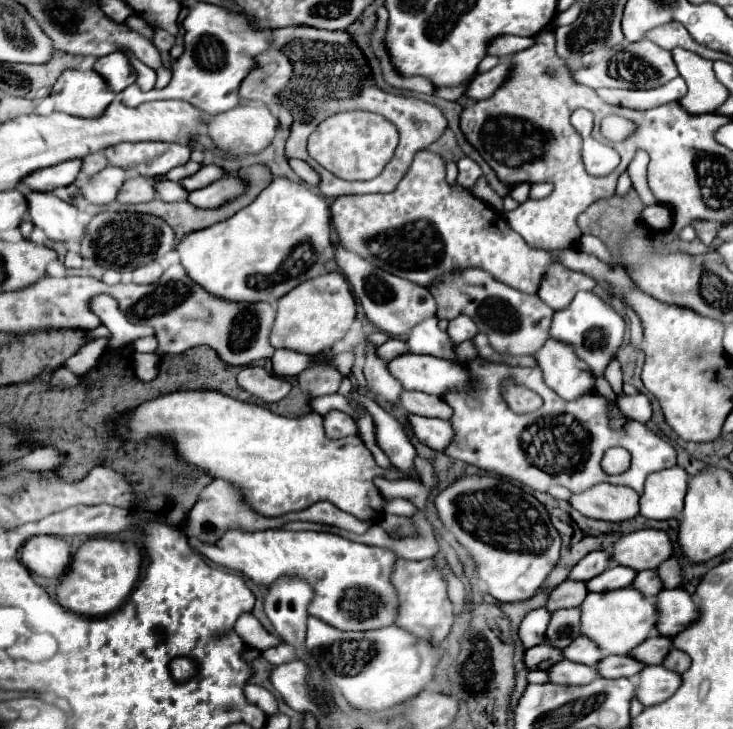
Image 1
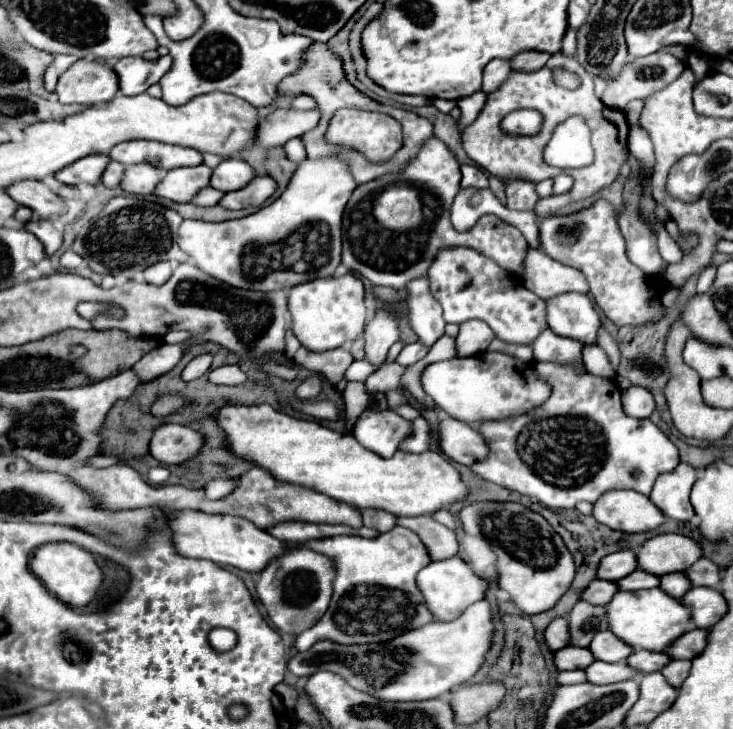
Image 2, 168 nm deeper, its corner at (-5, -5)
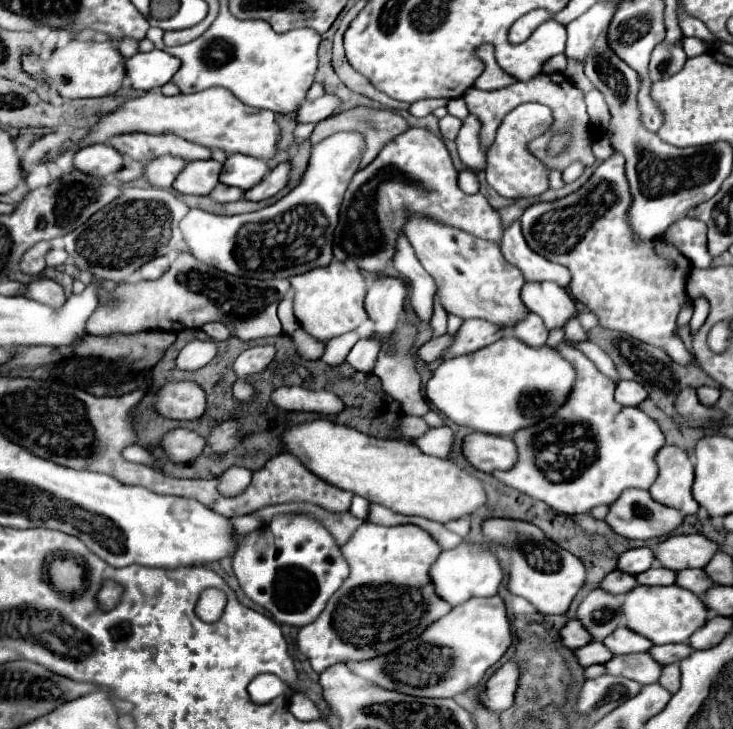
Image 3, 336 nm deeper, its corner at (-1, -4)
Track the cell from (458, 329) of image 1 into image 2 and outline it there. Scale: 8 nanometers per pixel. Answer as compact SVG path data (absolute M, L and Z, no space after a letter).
M467 320L467 322L463 322L461 328L459 328L459 336L455 340L457 358L475 356L475 354L487 350L487 346L491 344L493 338L495 338L493 330L483 320Z

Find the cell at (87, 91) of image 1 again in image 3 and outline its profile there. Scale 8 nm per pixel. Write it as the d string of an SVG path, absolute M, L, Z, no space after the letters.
M69 41L67 47L61 47L53 51L53 55L47 61L31 59L29 55L23 57L23 69L33 73L35 67L39 71L45 71L47 77L53 81L55 89L65 99L79 99L79 97L107 97L113 95L125 79L123 71L123 57L113 49L113 41Z

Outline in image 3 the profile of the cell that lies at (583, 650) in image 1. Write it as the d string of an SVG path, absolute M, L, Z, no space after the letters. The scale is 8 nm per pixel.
M617 627L611 635L607 635L603 639L603 645L607 645L607 649L613 655L629 655L629 653L641 653L647 651L653 643L633 631L629 631L627 627Z

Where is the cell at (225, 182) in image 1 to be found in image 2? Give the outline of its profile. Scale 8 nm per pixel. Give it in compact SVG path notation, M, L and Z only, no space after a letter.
M257 176L257 178L253 178L253 182L249 182L247 188L225 194L223 202L219 202L219 204L227 206L229 210L239 210L239 208L249 208L249 206L257 208L267 198L271 198L275 190L277 190L277 182L273 178Z

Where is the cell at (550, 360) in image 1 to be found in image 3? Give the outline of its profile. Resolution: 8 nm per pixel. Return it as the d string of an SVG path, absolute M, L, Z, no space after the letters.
M529 313L529 317L525 321L521 321L521 323L515 325L515 329L511 331L511 335L517 337L519 341L523 341L525 345L543 347L543 345L547 345L549 331L545 329L543 319L539 319L535 313Z

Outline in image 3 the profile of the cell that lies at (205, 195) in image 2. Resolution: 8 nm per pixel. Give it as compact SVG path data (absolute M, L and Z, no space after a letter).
M219 183L211 193L209 197L217 203L231 203L231 201L239 201L243 197L243 189L237 189L237 187L229 187L229 185L223 185Z

